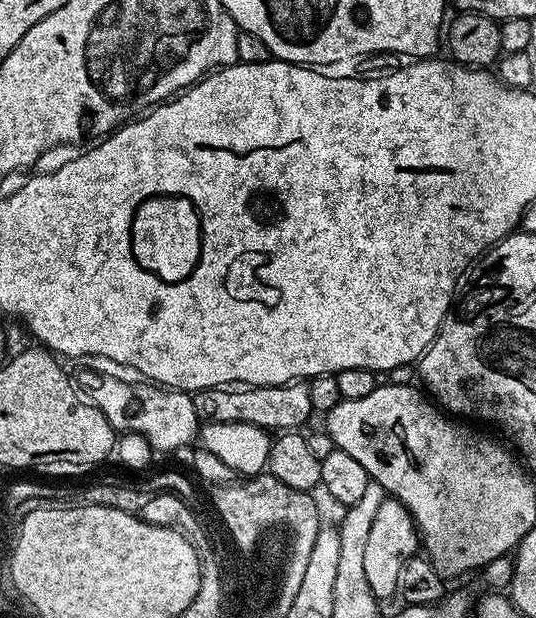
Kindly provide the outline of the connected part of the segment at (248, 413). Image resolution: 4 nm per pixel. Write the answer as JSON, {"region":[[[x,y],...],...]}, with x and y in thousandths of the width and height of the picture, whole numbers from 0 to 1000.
{"region":[[[571,620],[375,629],[360,638],[360,644],[366,672],[377,684],[386,681],[470,684],[498,697],[556,697],[586,668],[582,646],[575,646],[575,621]]]}

